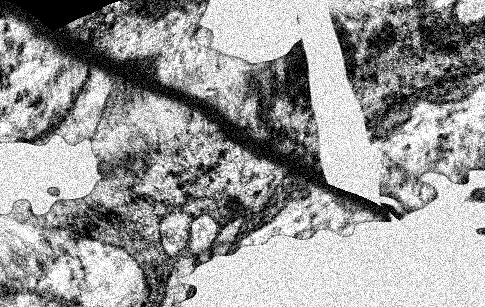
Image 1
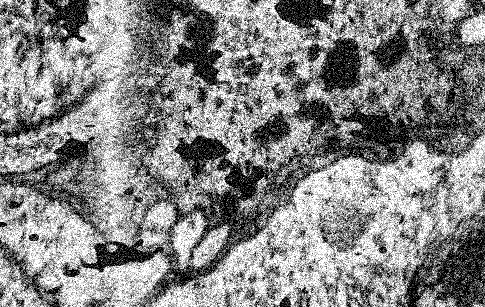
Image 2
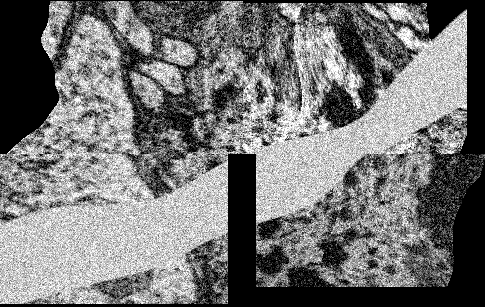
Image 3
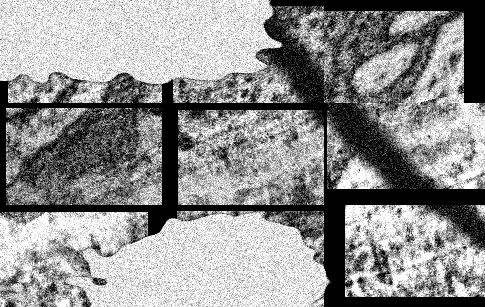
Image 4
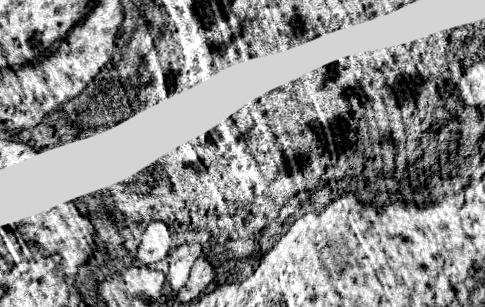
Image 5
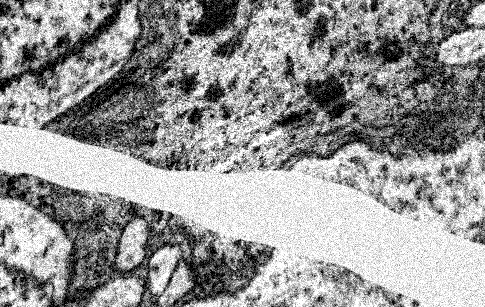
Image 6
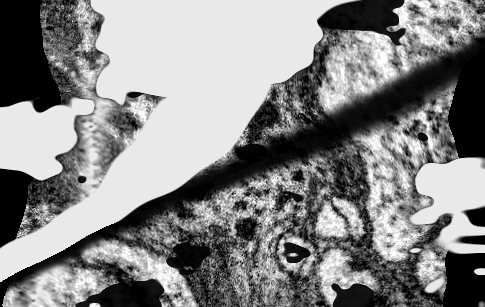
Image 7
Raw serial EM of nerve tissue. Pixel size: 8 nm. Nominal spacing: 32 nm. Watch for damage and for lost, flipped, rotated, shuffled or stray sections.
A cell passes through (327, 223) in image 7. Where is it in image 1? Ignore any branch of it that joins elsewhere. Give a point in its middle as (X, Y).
(203, 231)

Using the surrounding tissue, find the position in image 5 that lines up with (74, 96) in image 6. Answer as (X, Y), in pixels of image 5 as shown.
(66, 88)

